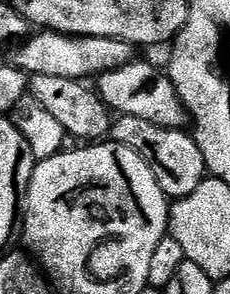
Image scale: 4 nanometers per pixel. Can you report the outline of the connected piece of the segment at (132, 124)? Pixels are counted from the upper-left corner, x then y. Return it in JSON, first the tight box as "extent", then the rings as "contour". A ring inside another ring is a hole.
{"extent":[109,116,207,200],"contour":[[[119,116],[112,121],[109,138],[117,144],[133,148],[133,152],[142,156],[153,176],[157,176],[157,184],[168,199],[178,200],[189,196],[189,192],[193,192],[193,188],[197,188],[197,184],[201,184],[207,174],[201,148],[186,129],[161,128],[137,116]]]}

